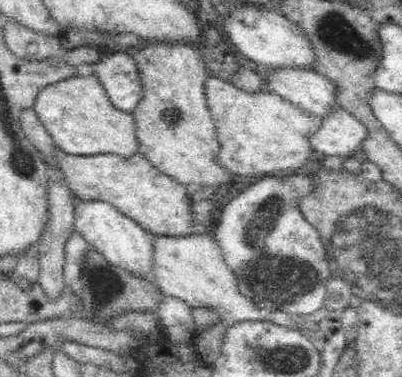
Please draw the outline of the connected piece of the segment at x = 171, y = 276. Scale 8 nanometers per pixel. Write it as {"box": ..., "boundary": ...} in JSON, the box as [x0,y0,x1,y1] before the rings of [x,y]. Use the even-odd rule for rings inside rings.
{"box":[154,233,270,325],"boundary":[[[194,233],[188,237],[158,237],[154,239],[154,283],[168,297],[178,297],[190,307],[214,309],[218,317],[230,325],[242,321],[268,321],[270,311],[258,309],[254,299],[246,297],[238,289],[238,277],[226,265],[224,255],[214,237],[208,233]]]}

